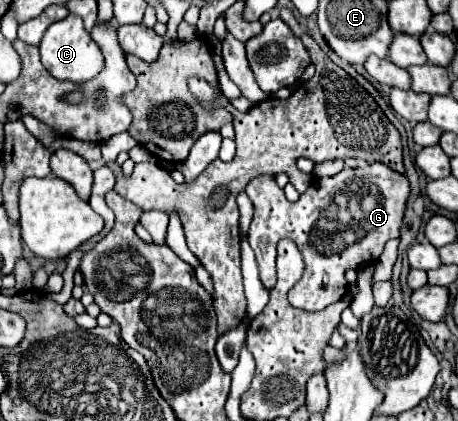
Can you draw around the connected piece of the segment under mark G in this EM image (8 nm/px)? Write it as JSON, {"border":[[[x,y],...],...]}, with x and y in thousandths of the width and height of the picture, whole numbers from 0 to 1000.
{"border":[[[808,387],[803,397],[747,401],[742,411],[712,420],[712,430],[686,425],[642,482],[624,477],[598,416],[555,420],[533,454],[555,482],[541,577],[555,591],[572,677],[581,686],[598,682],[603,582],[611,568],[629,563],[655,591],[666,627],[664,651],[635,694],[631,717],[664,739],[703,739],[742,715],[760,691],[760,667],[751,658],[755,639],[782,639],[790,625],[821,620],[843,572],[873,563],[895,435],[882,416],[856,406],[838,387]]]}

